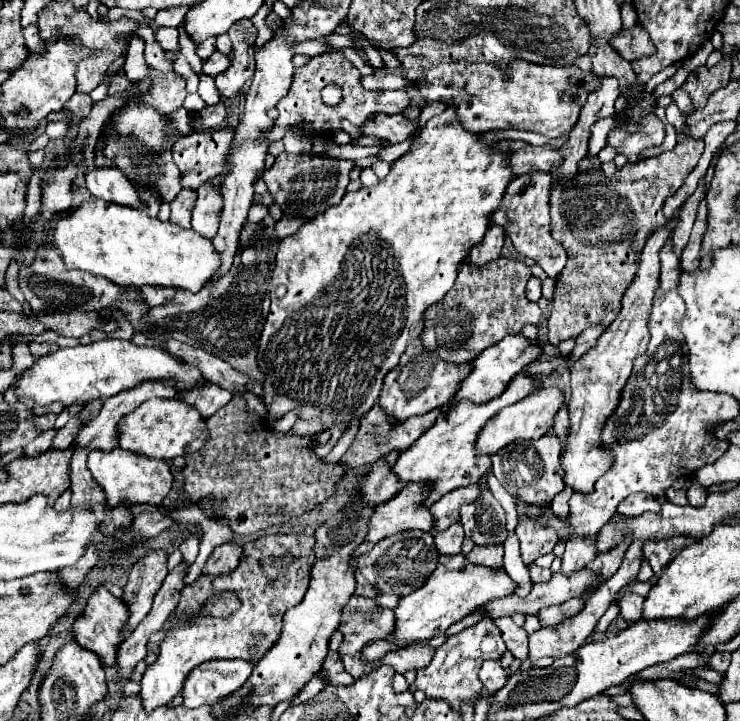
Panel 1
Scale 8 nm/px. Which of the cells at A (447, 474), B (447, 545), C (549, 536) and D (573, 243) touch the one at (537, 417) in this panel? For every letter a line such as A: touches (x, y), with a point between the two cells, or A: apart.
A: touches (495, 415)
B: apart
C: apart
D: apart

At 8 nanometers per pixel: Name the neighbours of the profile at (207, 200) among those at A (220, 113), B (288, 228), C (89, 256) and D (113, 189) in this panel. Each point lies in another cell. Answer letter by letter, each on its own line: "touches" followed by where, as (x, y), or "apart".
A: apart
B: apart
C: touches (200, 234)
D: apart

